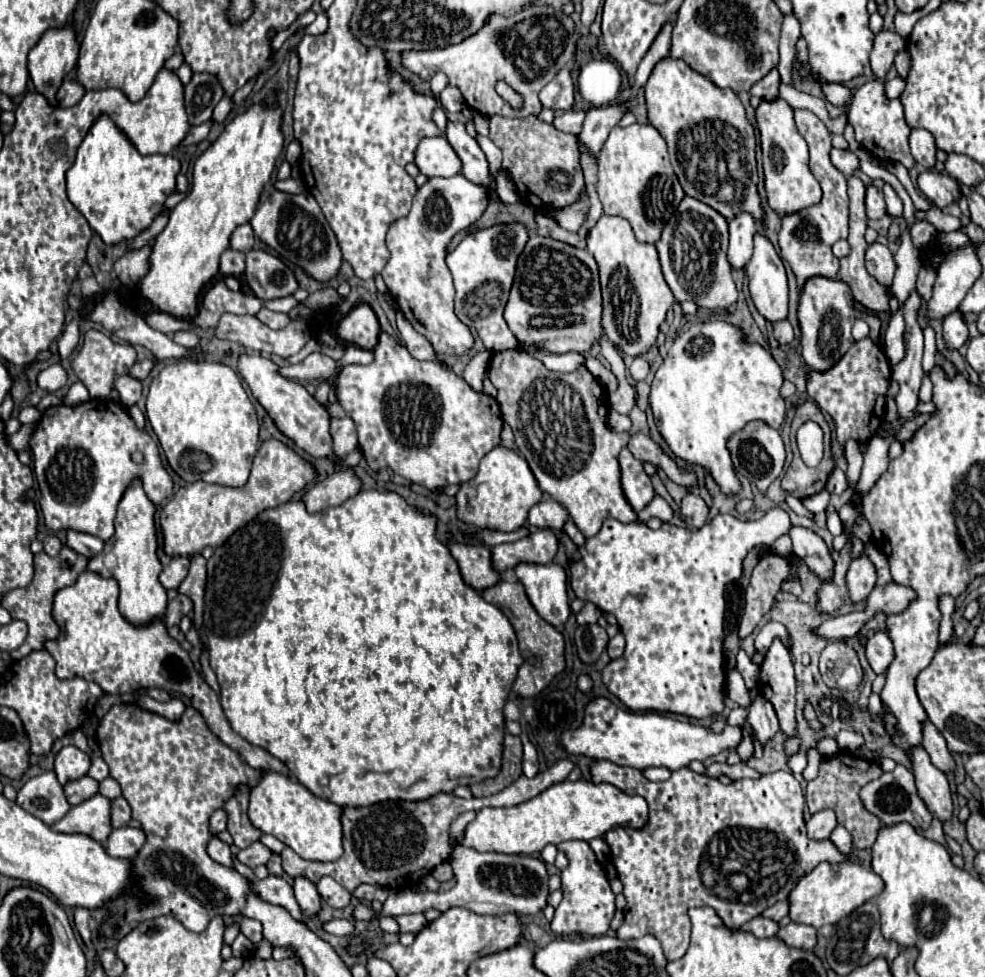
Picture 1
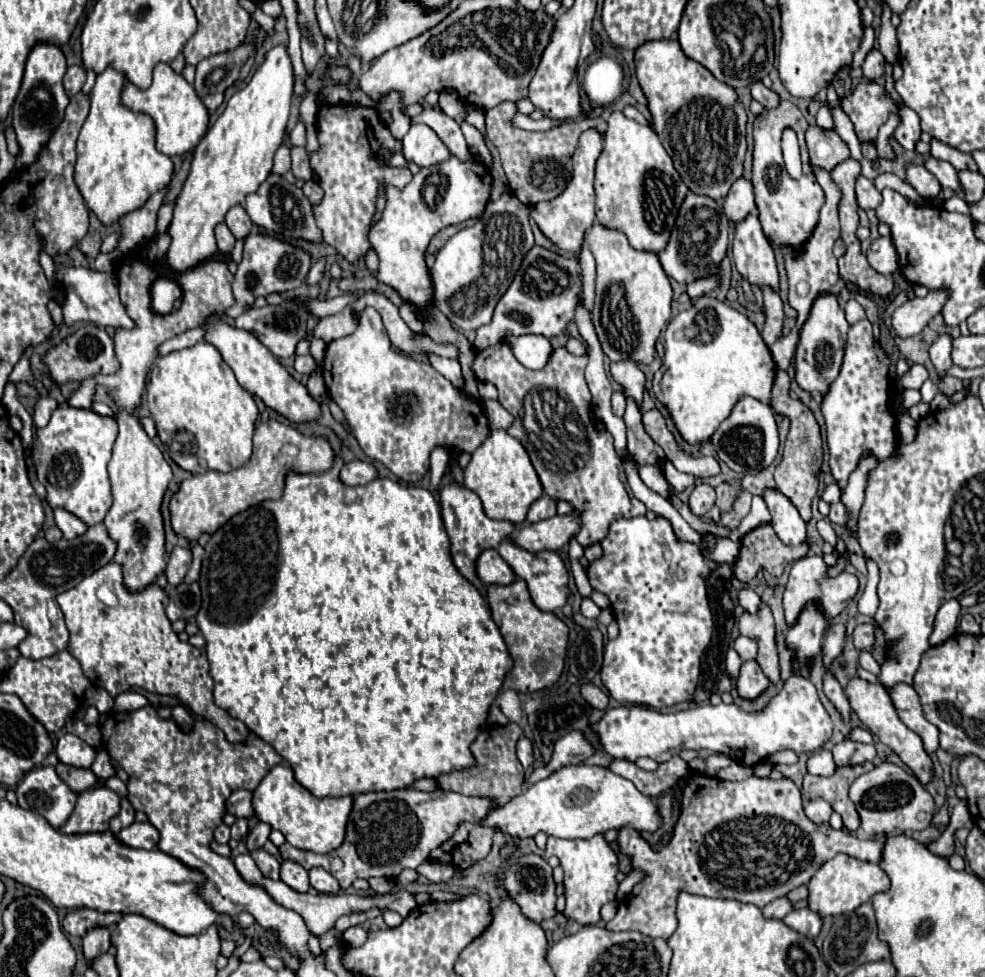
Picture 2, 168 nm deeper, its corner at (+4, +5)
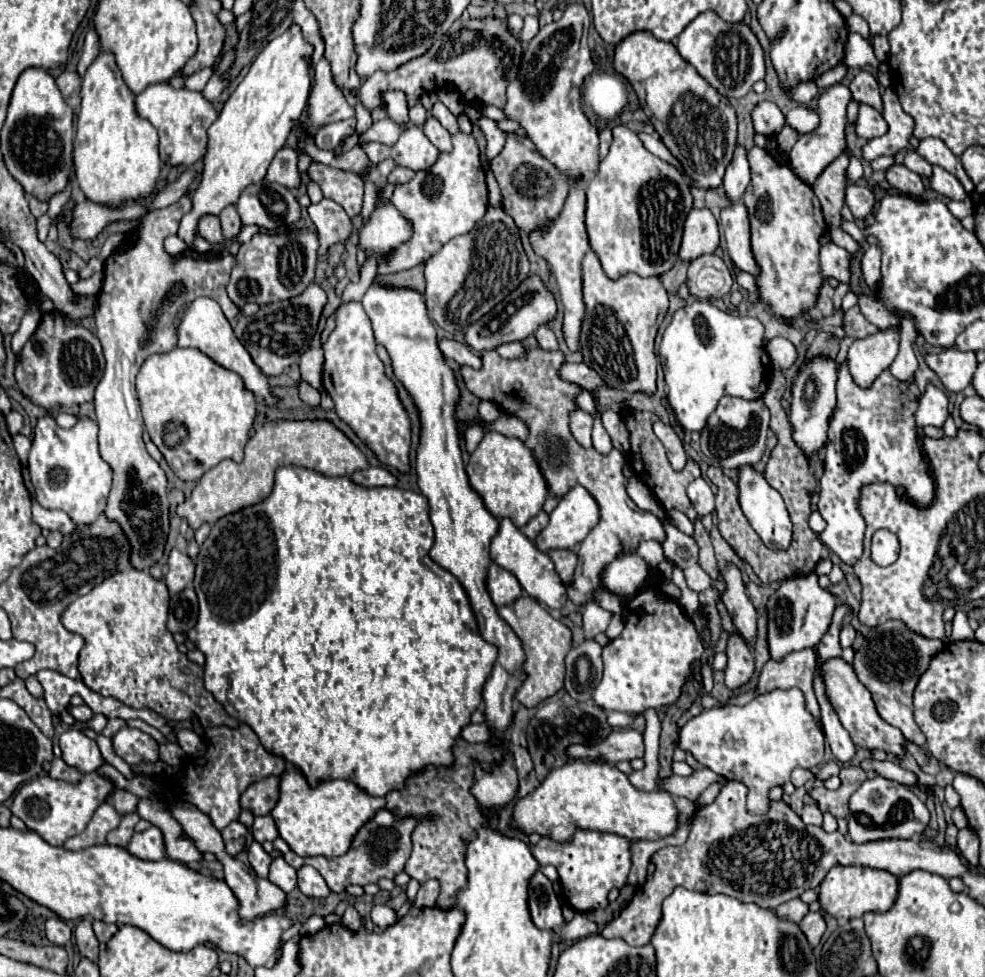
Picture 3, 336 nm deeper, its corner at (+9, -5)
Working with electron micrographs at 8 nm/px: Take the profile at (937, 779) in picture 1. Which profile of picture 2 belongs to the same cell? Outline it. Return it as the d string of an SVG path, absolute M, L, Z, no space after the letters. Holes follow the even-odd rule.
M852 678L846 686L846 696L848 696L848 702L852 706L852 710L856 712L856 716L862 720L862 724L866 724L866 728L878 738L882 740L888 748L892 748L902 760L906 766L910 766L916 774L916 778L920 782L928 782L930 776L932 776L932 762L922 746L922 740L916 732L912 732L896 714L894 706L892 706L892 700L888 698L888 692L882 684L870 684L862 678Z

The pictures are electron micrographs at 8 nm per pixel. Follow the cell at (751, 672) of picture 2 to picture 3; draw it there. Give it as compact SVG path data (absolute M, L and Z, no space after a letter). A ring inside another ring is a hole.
M739 634L729 638L727 658L729 658L729 664L725 670L725 686L729 690L735 690L735 688L747 684L755 672L753 652Z

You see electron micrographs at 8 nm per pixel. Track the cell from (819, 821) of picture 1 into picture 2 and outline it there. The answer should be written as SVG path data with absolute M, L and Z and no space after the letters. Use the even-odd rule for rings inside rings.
M810 800L804 808L806 816L814 822L814 824L820 824L820 822L828 822L830 814L832 814L832 806L826 802L826 800Z

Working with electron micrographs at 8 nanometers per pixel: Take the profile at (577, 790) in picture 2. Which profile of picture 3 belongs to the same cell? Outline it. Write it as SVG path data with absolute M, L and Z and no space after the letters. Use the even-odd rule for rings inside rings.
M573 760L561 768L555 768L547 774L547 778L541 782L539 788L535 788L525 798L519 798L511 816L511 828L523 832L523 834L539 834L547 836L559 844L565 844L571 840L571 836L579 828L595 830L595 832L607 832L617 834L629 840L659 840L677 830L677 808L673 804L673 798L667 790L657 792L641 792L631 786L627 776L613 768L607 762L589 762L589 760Z

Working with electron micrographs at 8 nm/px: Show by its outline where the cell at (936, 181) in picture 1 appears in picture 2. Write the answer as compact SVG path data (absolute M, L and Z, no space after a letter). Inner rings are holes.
M908 164L906 166L906 182L922 196L922 198L936 198L940 194L940 182L934 174L930 174L924 166Z

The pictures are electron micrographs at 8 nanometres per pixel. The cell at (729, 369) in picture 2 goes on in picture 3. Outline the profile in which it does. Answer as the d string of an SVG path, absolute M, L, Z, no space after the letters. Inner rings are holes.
M695 300L675 312L663 332L659 360L665 368L667 400L677 422L687 432L701 432L723 396L761 398L767 392L773 372L771 358L765 350L763 324L757 318L727 314L707 300Z

